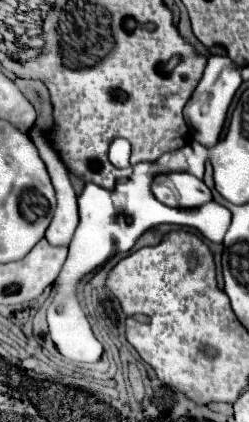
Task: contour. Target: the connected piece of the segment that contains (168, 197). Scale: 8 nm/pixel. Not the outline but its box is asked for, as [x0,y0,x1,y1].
[151,172,213,208]

